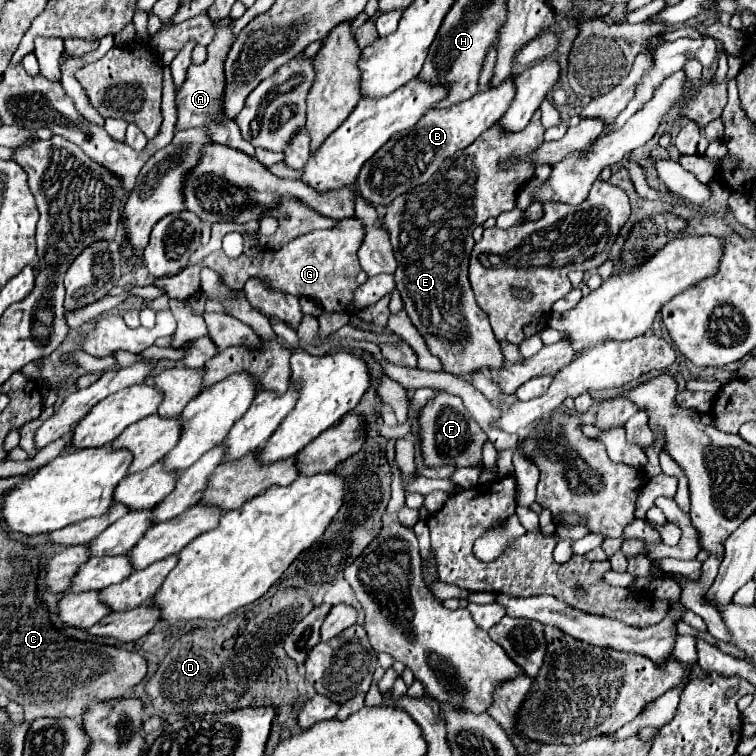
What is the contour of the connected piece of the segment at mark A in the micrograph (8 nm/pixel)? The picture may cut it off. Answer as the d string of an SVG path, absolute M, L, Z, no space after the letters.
M220 18L214 22L214 40L206 46L208 58L202 64L190 66L188 68L188 76L186 82L182 84L178 98L176 98L176 106L178 106L178 122L176 128L178 130L186 130L186 128L208 128L210 130L210 140L216 144L226 144L230 148L238 148L250 156L254 156L254 146L248 144L242 134L240 128L234 120L226 118L226 110L224 110L224 88L226 88L226 78L224 78L224 62L228 56L228 50L232 46L232 18Z

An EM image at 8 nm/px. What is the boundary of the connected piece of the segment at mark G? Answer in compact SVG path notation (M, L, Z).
M350 216L350 218L338 220L334 228L314 230L310 234L304 234L284 244L280 250L264 250L258 258L248 258L242 254L240 258L232 260L222 250L212 252L200 264L190 266L172 278L160 278L156 280L156 284L164 286L168 296L188 298L200 286L200 268L208 266L218 274L222 274L226 284L234 290L240 290L248 278L262 278L278 290L290 292L294 296L312 298L326 312L344 312L352 300L352 292L360 284L364 284L368 278L368 274L360 270L360 264L356 258L356 250L360 248L364 234L366 234L366 228L362 220L356 216Z

